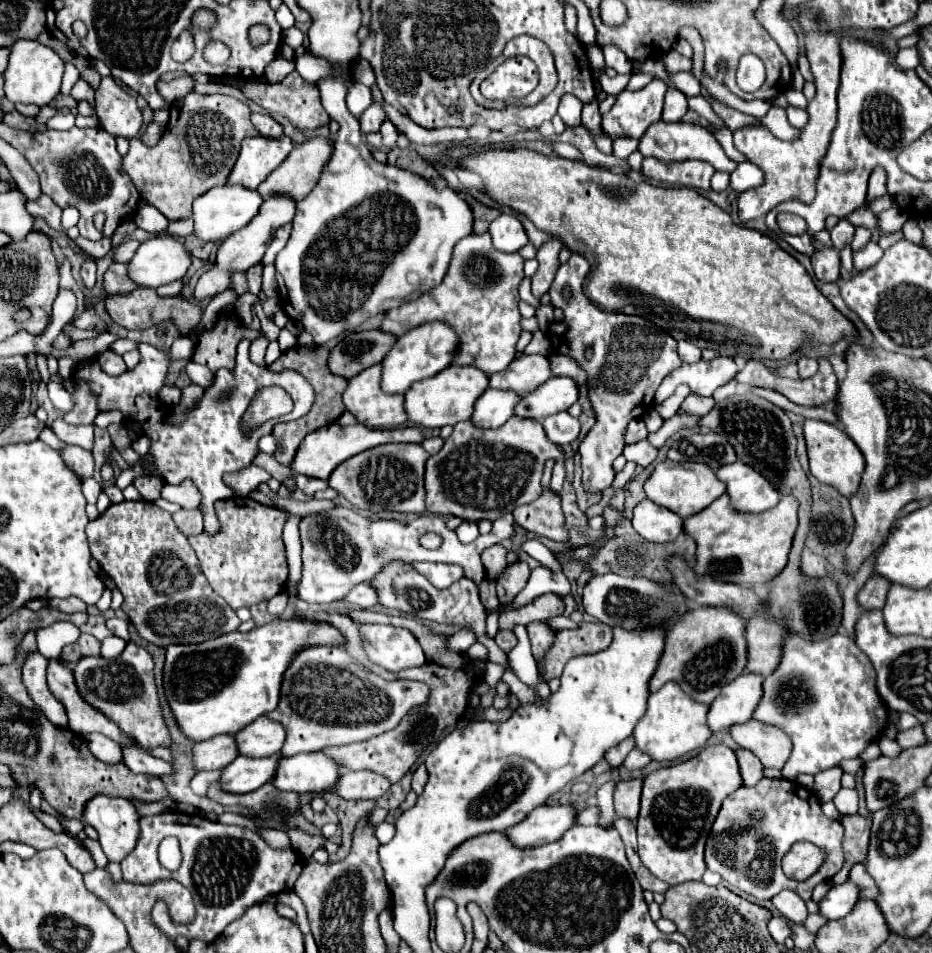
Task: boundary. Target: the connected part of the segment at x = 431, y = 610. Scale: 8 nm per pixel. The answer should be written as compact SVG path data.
M392 561L370 583L372 583L372 587L376 587L380 605L384 605L388 609L396 609L396 611L402 611L402 613L418 617L418 619L428 619L428 621L436 621L436 623L450 623L450 625L462 625L462 627L474 629L478 641L488 647L490 661L506 665L506 653L492 639L486 637L484 605L480 603L476 583L472 583L470 579L462 577L460 581L452 583L448 589L436 589L428 579L424 579L424 575L414 571L414 567L410 563Z

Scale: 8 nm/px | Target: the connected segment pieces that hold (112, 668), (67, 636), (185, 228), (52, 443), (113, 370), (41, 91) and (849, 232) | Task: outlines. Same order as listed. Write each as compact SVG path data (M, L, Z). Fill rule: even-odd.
M128 643L122 655L116 659L104 659L104 657L82 657L80 663L74 669L76 685L80 695L100 709L108 719L112 719L124 733L134 737L142 747L170 747L170 731L166 727L156 683L154 683L154 661L152 655L136 645Z
M54 623L46 629L36 631L38 651L46 659L60 659L62 649L66 645L72 645L74 641L78 641L78 637L80 637L80 629L72 623Z
M184 219L184 221L172 221L170 227L172 227L170 235L174 235L174 237L188 237L188 235L193 233L194 223L192 219Z
M46 427L44 431L42 431L42 435L40 435L40 439L48 445L48 447L52 447L54 451L62 451L62 447L66 447L66 443L62 443L56 435L54 435L54 431L50 429L50 427Z
M106 351L100 355L100 367L108 375L122 375L126 371L126 363L124 363L122 355L118 355L114 351Z
M20 39L12 45L10 63L4 73L4 93L12 103L32 103L38 107L50 105L60 93L60 83L64 75L64 61L46 45L30 39Z
M840 219L832 229L830 229L830 237L832 237L832 243L842 249L846 243L852 241L852 235L854 235L854 225L850 225L846 219Z

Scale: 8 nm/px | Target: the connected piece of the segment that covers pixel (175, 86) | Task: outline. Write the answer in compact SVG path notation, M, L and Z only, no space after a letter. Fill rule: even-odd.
M182 75L170 83L164 83L164 81L158 81L158 91L160 95L164 95L170 103L174 99L180 99L184 95L188 95L190 91L194 89L194 79L190 75Z

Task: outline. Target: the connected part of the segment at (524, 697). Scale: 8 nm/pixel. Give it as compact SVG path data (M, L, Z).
M506 671L502 681L506 681L510 685L510 691L518 697L521 705L538 703L540 701L540 697L534 693L534 689L526 687L524 683L520 683L520 679L516 675L512 675L512 671Z

